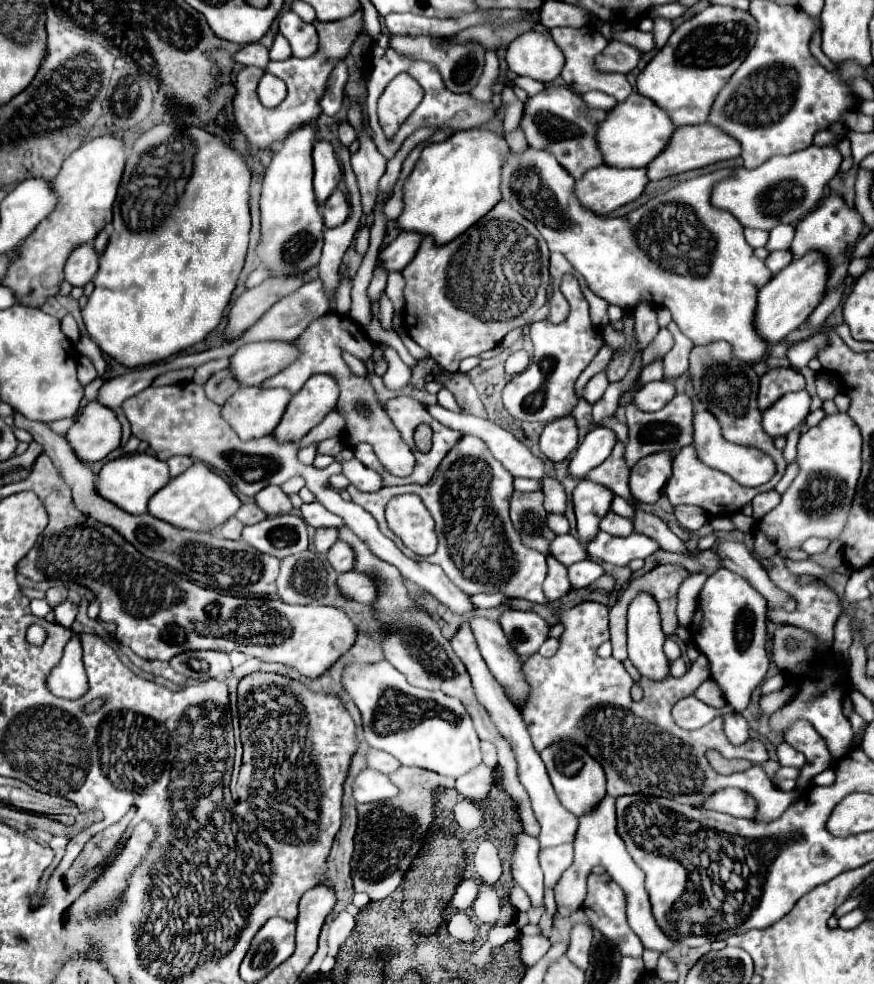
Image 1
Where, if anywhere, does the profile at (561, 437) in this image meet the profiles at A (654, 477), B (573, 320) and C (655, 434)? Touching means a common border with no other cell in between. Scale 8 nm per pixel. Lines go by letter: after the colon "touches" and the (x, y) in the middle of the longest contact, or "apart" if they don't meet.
A: apart
B: touches (557, 418)
C: apart

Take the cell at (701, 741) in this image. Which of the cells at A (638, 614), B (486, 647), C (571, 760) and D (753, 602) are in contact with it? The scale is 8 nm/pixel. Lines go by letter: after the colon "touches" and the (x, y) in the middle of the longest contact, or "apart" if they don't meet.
A: touches (655, 679)
B: touches (529, 685)
C: touches (587, 753)
D: touches (708, 662)

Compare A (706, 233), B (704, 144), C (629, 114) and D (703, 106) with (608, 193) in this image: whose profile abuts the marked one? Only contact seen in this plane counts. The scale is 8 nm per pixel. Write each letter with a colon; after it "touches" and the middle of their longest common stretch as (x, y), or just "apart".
A: touches (582, 205)
B: touches (646, 174)
C: touches (622, 168)
D: apart

